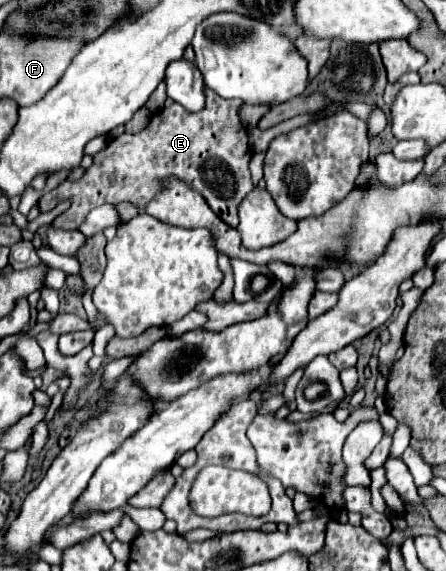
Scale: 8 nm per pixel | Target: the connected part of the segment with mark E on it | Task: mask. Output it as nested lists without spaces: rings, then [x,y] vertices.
[[[206,88],[206,104],[200,112],[188,112],[186,108],[182,108],[180,104],[172,104],[170,108],[162,108],[160,112],[156,112],[150,120],[150,124],[138,132],[138,134],[122,134],[118,138],[114,138],[104,150],[100,150],[98,154],[94,154],[94,164],[86,170],[86,174],[76,180],[64,180],[58,188],[54,188],[49,192],[45,192],[38,201],[41,210],[51,210],[59,202],[67,200],[70,202],[70,208],[66,212],[62,212],[56,220],[54,226],[62,228],[62,230],[76,230],[86,214],[102,204],[120,204],[120,202],[132,202],[134,206],[138,206],[140,212],[144,212],[146,204],[158,196],[162,184],[166,182],[166,178],[178,178],[182,180],[186,186],[190,186],[192,190],[198,190],[204,200],[208,202],[208,206],[230,226],[238,226],[238,204],[242,202],[242,198],[254,190],[252,184],[252,176],[250,176],[250,156],[252,156],[252,148],[248,144],[248,132],[244,128],[244,124],[238,120],[238,110],[242,106],[242,100],[238,102],[238,98],[234,100],[226,100],[220,98],[218,94],[214,94],[210,88]]]

